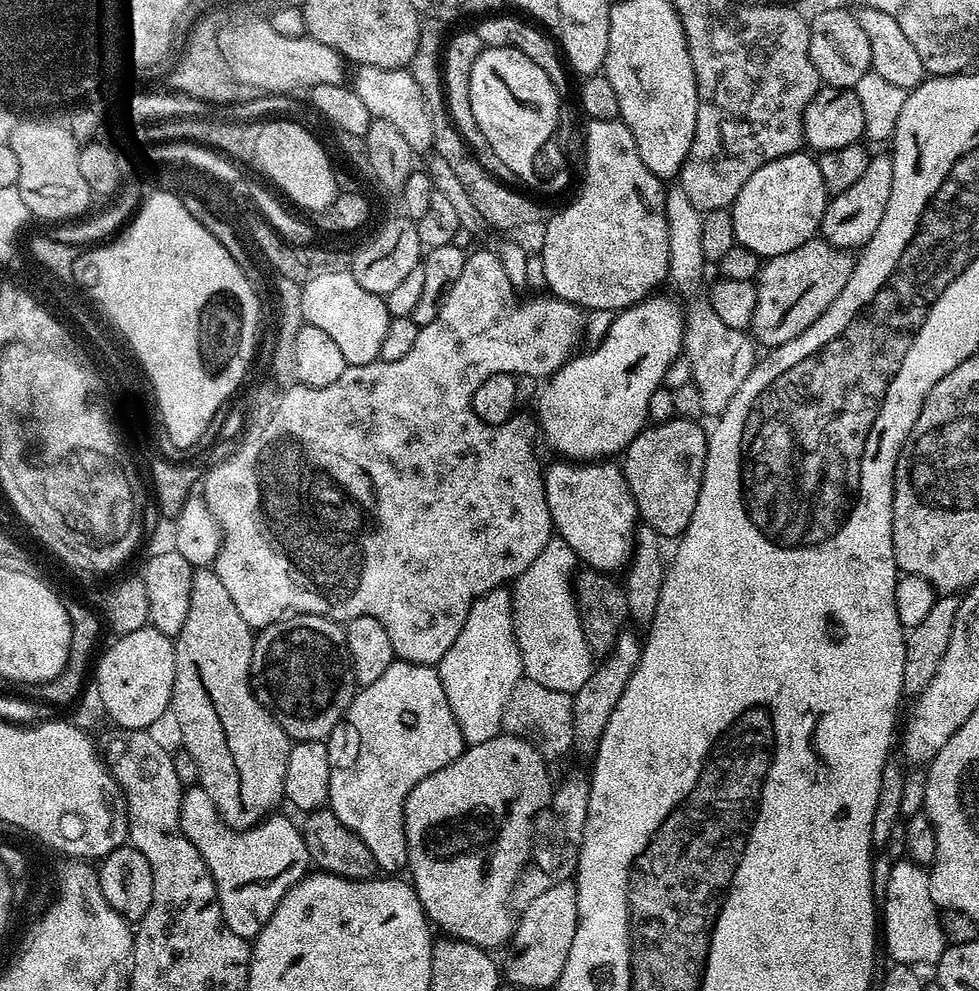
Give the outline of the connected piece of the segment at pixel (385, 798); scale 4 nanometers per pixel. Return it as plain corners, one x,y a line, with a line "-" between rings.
393,660
375,682
363,685
357,691
326,743
330,754
327,807
331,808
342,826
354,830
354,834
362,838
381,873
403,873
408,867
408,843
404,833
406,798
422,778
430,778
434,770
442,770
442,766
454,762
466,747
458,718
454,718
450,702
446,702
446,690
442,690
439,671
430,664

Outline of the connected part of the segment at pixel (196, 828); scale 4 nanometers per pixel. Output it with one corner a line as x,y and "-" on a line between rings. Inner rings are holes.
199,786
189,787
180,803
182,834
186,834
190,843
198,846
198,854
202,854
214,878
226,926
230,926
230,930
234,930
234,934
238,934
243,940
251,941
260,933
262,926
270,922
270,914
274,914
278,902
282,902
284,895
310,871
308,847
303,831
298,827
297,821
295,824
290,817
280,815
266,816
253,828
232,828
216,809
214,802
210,802
210,794
206,794
206,790

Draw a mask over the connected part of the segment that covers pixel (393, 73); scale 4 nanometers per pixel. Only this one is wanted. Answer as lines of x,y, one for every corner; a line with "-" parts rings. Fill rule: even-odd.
369,64
359,65
355,69
356,77
350,80
350,87
362,98
366,110
373,118
390,122
410,142
417,153
431,149
436,142
437,117
432,117
430,102
422,94
422,86
412,76
408,68
379,68

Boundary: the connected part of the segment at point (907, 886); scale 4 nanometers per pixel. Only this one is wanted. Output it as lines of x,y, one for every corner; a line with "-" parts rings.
901,858
892,865
882,899
882,944
898,964
935,966
942,958
946,941
940,925
941,909
930,898
929,869
914,861

